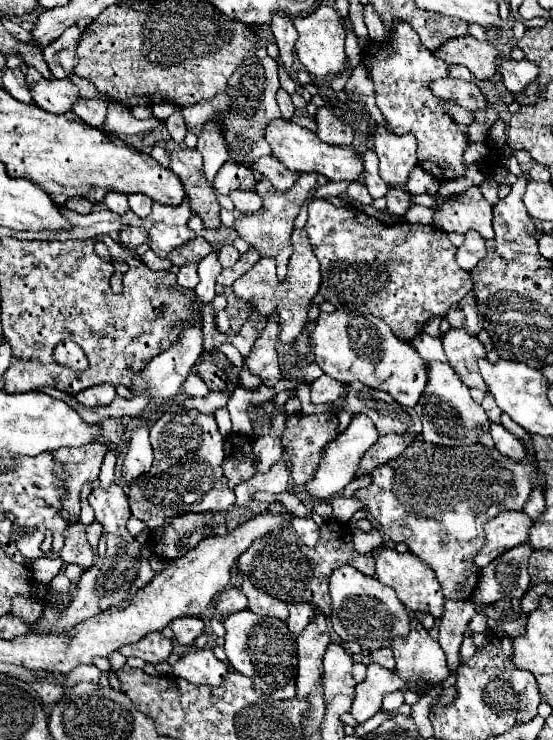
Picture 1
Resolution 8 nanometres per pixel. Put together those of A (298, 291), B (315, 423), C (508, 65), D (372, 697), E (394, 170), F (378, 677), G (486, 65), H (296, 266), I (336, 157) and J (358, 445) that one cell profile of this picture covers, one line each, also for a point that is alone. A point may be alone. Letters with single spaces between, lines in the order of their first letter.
A H
B
C
D F
E
G
I
J

